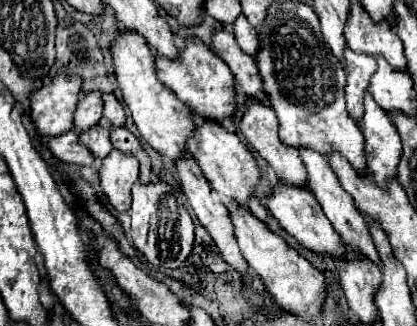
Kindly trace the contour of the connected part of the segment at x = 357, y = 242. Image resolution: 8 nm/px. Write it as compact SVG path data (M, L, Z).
M298 148L298 150L300 150L300 158L302 158L302 162L306 166L306 172L308 172L308 190L314 194L314 198L322 206L326 218L332 222L332 226L342 236L342 240L346 244L350 244L350 250L362 252L366 258L370 258L372 262L378 264L378 254L376 254L374 242L370 240L370 232L366 228L366 220L364 220L362 212L356 208L352 196L342 190L342 186L340 186L338 178L334 176L332 168L326 164L326 158L320 152L314 152L312 148Z

